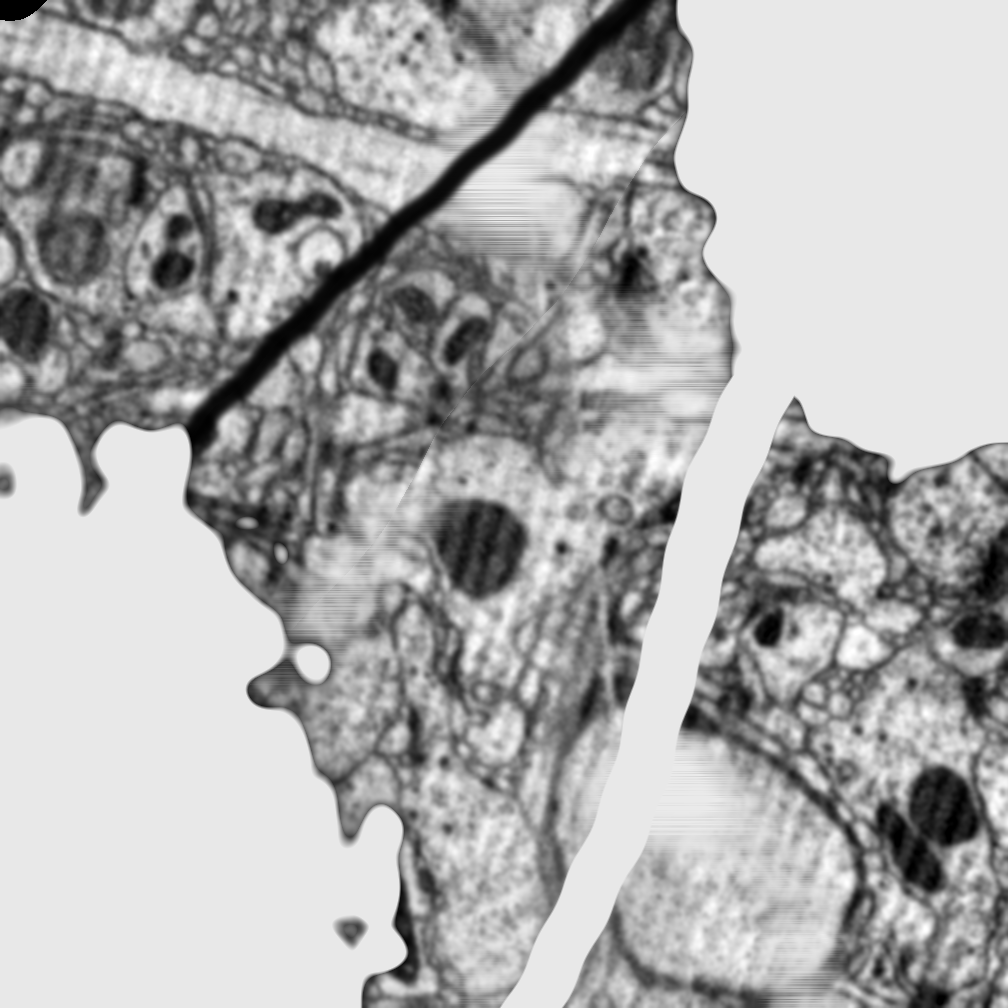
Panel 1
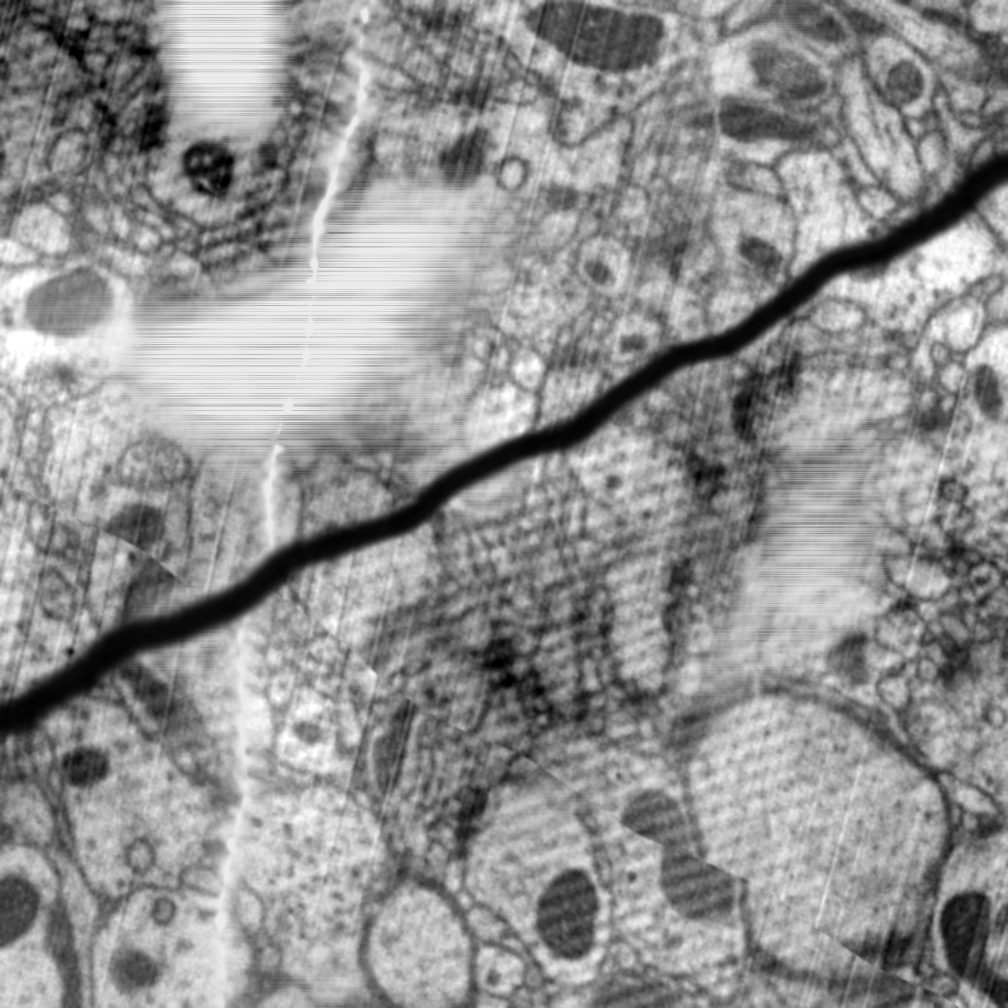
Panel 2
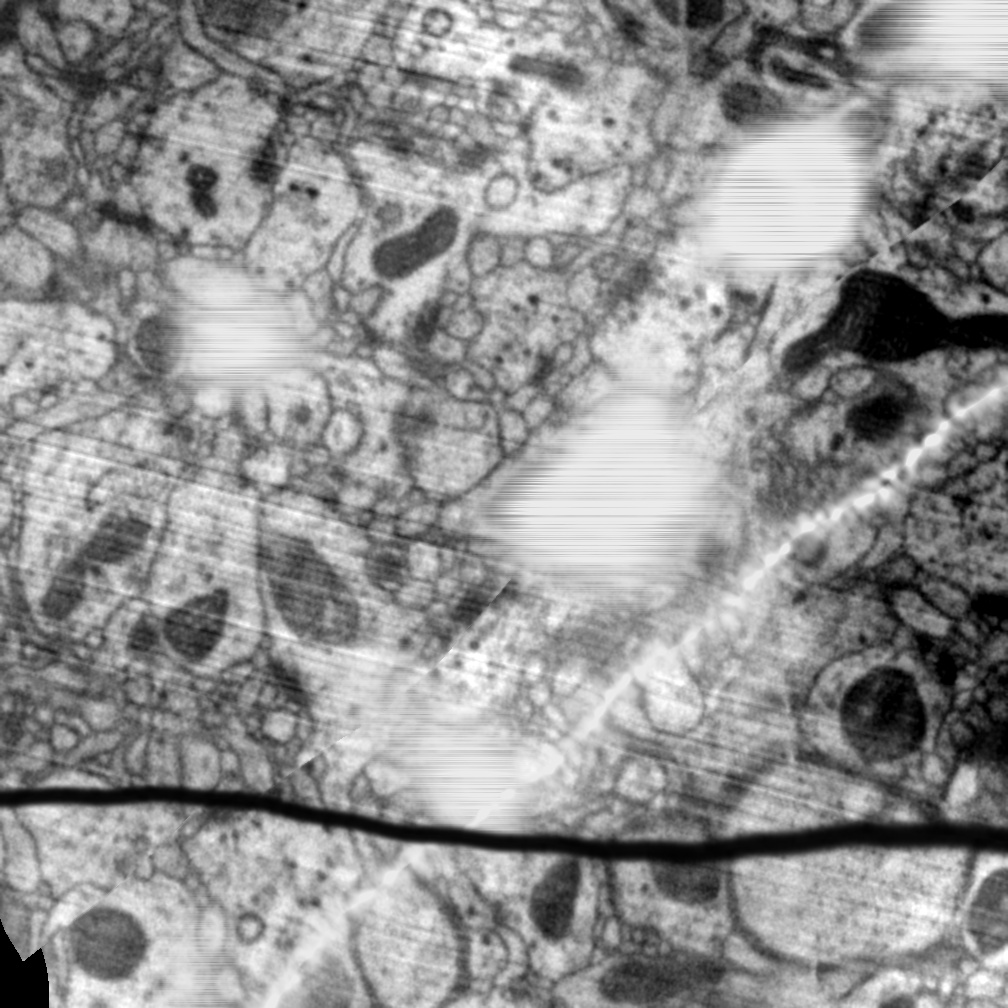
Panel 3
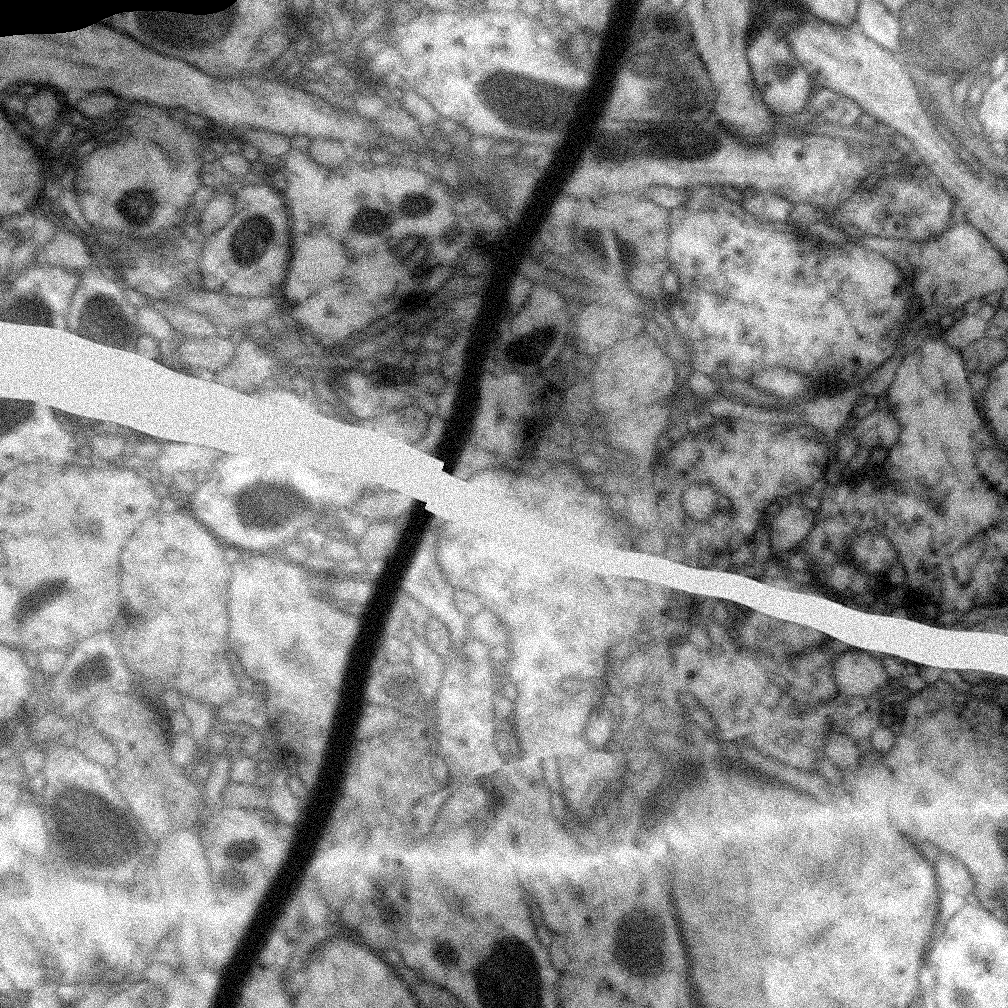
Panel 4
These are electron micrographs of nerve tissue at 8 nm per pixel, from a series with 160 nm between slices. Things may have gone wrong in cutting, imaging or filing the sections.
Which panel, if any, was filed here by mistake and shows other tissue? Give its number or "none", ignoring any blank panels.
none

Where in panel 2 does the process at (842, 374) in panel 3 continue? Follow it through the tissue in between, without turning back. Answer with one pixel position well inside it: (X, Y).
(840, 316)

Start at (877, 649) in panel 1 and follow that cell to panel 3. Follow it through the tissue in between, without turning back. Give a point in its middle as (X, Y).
(910, 604)

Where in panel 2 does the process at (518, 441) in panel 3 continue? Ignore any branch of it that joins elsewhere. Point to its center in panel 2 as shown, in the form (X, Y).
(526, 368)

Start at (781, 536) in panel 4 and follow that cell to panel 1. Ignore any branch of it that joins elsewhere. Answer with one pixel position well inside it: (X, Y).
(787, 513)

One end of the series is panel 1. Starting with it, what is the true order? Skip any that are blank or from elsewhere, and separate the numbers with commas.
1, 4, 2, 3

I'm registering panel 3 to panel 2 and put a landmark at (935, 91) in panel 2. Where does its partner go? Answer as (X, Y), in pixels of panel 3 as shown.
(908, 124)

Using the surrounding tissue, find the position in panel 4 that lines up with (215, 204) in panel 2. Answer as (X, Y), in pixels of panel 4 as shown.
(147, 240)

